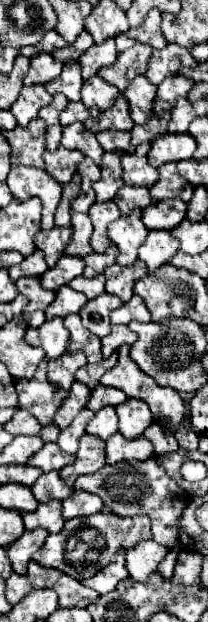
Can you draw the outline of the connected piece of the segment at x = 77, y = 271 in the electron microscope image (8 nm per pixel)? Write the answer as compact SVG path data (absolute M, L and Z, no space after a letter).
M62 256L60 262L58 262L54 268L50 268L40 280L42 280L42 286L44 286L46 290L56 292L56 288L68 284L72 278L80 276L82 272L84 272L84 268L82 268L82 258Z

